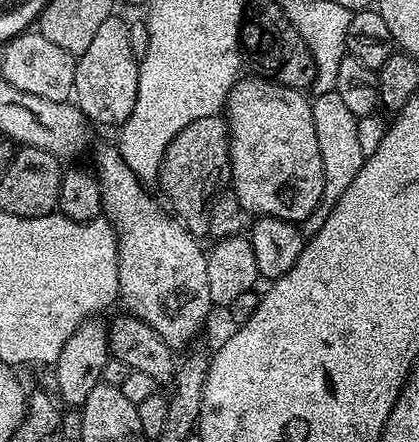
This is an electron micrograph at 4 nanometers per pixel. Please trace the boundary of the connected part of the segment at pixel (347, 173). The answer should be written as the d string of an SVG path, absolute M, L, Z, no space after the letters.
M327 90L319 97L314 97L311 100L311 113L313 114L313 130L317 130L317 146L321 146L321 166L325 174L325 182L323 197L317 210L313 210L313 214L309 214L309 218L301 222L302 231L307 234L314 234L317 230L321 230L321 226L325 226L325 218L329 218L337 198L345 194L349 182L357 178L357 170L361 170L365 159L363 140L359 137L360 121L353 114L353 110L345 106L341 94L337 94L334 90Z

